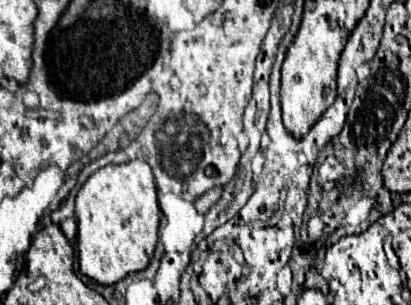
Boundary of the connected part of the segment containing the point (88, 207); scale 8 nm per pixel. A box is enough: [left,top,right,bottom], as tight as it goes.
[76,159,160,285]

